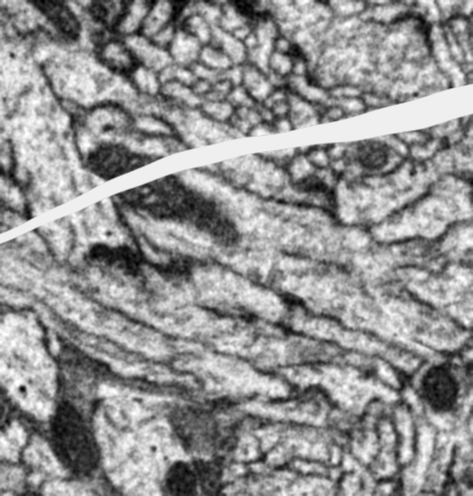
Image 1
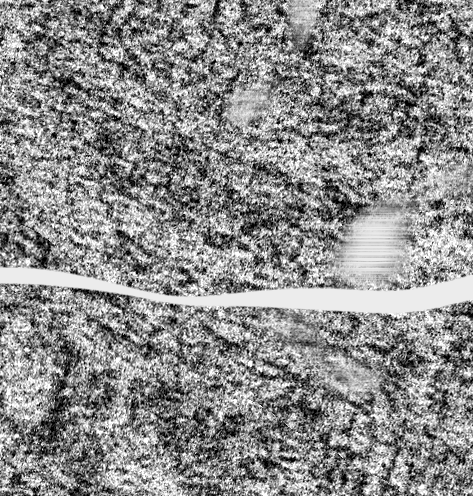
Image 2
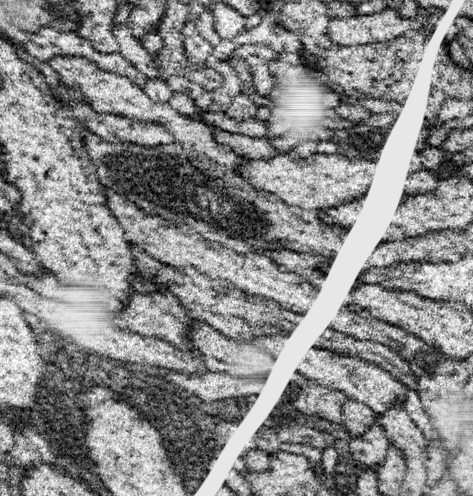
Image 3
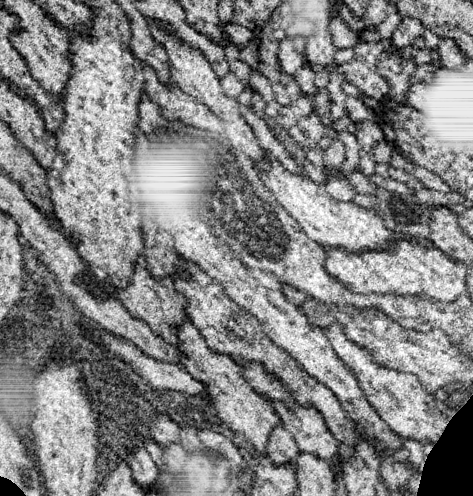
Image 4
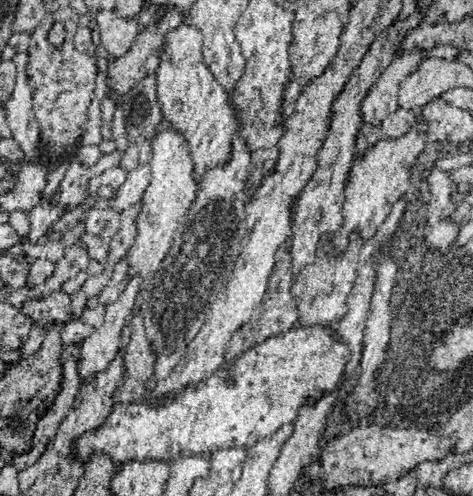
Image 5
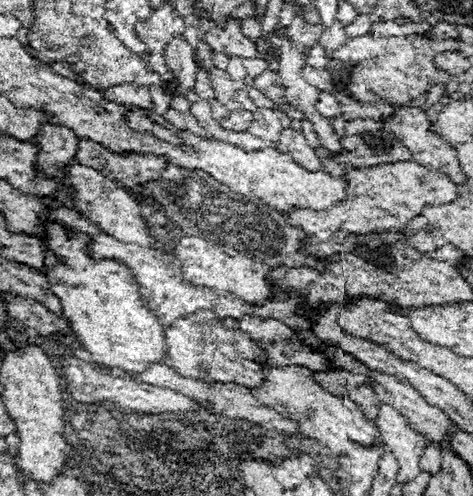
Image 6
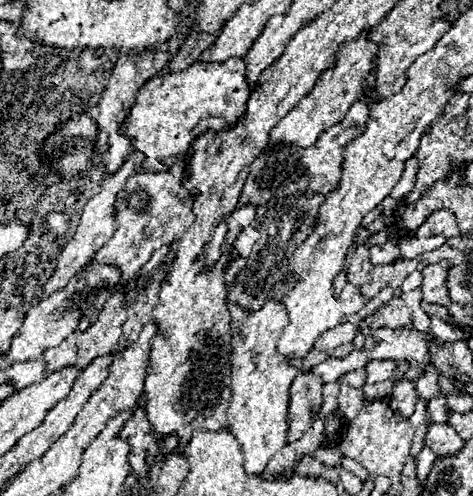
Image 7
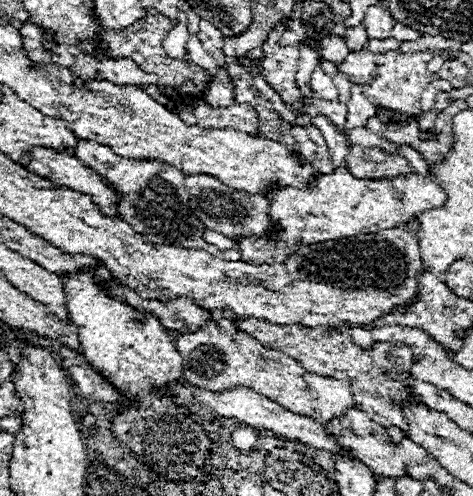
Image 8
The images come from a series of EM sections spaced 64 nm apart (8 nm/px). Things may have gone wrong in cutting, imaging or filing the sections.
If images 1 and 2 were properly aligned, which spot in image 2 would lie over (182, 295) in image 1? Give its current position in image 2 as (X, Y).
(156, 262)

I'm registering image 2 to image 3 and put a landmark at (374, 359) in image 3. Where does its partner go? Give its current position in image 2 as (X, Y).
(359, 357)

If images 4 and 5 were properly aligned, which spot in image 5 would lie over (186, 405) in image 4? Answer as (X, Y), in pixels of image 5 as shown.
(400, 232)

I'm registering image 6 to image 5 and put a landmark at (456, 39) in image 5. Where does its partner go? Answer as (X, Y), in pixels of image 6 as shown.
(444, 462)

